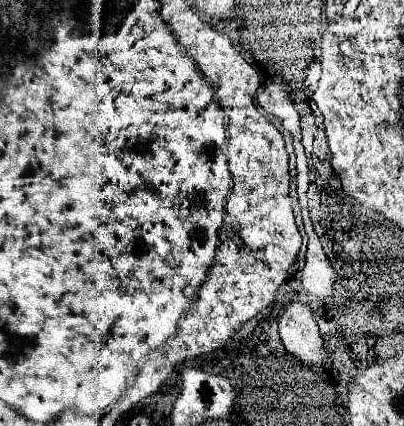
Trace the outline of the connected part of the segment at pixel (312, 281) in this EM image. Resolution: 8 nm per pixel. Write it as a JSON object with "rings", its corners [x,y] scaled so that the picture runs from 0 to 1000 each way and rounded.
{"rings":[[[750,498],[750,521],[755,521],[755,545],[765,554],[755,629],[750,629],[750,676],[775,695],[819,700],[824,695],[824,667],[834,657],[834,638],[795,582],[795,568],[775,540],[765,498]]]}

